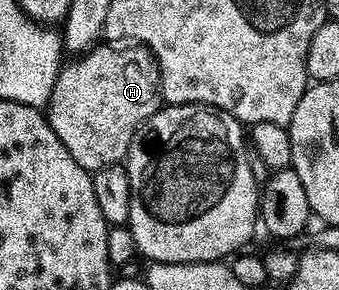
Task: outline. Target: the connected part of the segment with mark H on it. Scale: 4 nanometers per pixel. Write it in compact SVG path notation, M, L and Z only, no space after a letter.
M94 46L88 52L78 55L64 65L55 78L51 98L47 105L49 126L59 142L71 154L71 158L92 174L112 164L121 164L129 155L133 137L145 121L153 116L159 107L159 85L157 63L152 54L140 46Z

